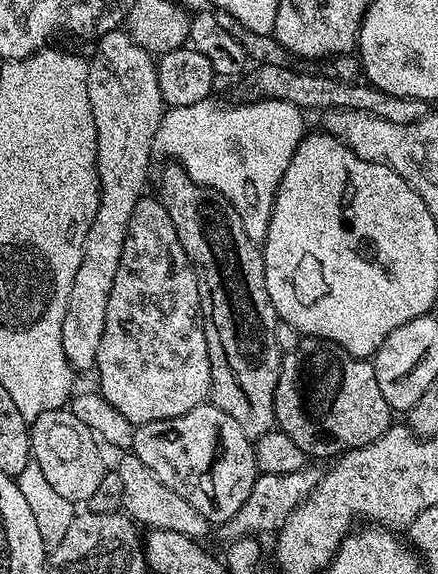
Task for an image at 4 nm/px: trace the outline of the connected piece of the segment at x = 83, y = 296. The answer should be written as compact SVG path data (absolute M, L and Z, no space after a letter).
M125 30L109 31L97 40L98 52L89 60L88 101L92 105L92 121L96 123L96 157L98 158L98 208L96 217L84 237L84 249L80 257L80 269L72 277L72 293L68 293L68 309L64 313L62 344L64 357L75 372L82 373L98 362L100 337L104 337L104 316L108 314L108 293L116 281L116 269L120 269L120 253L124 253L124 237L128 237L128 221L132 221L132 209L136 201L144 198L146 178L150 175L150 155L155 154L154 138L164 114L164 104L158 84L158 64L155 56L136 45Z

